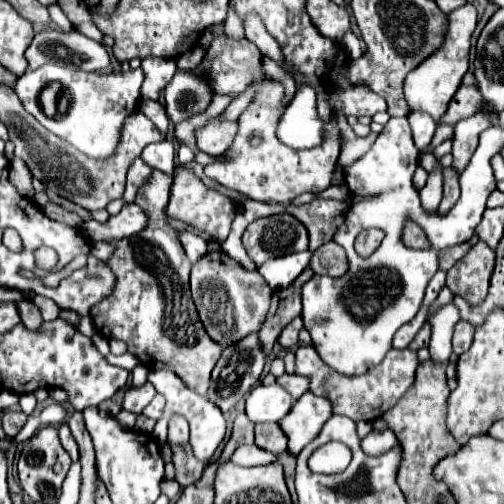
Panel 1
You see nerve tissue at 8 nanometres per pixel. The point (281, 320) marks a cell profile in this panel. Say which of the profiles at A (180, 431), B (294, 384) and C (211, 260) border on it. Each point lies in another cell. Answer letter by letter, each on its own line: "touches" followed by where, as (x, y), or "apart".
A: apart
B: apart
C: touches (268, 310)

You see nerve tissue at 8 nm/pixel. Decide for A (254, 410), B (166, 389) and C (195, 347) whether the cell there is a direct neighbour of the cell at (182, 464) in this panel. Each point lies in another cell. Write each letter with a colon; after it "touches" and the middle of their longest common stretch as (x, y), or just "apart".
A: apart
B: touches (195, 455)
C: apart

